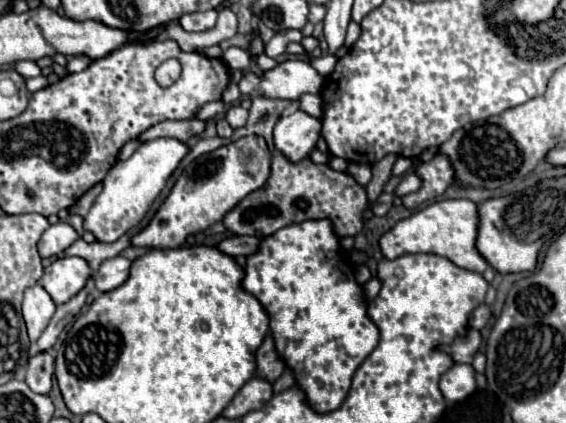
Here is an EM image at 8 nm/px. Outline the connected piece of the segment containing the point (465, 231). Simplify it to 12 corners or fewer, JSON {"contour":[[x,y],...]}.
{"contour":[[436,201],[398,221],[378,245],[386,259],[434,253],[482,273],[478,209]]}

